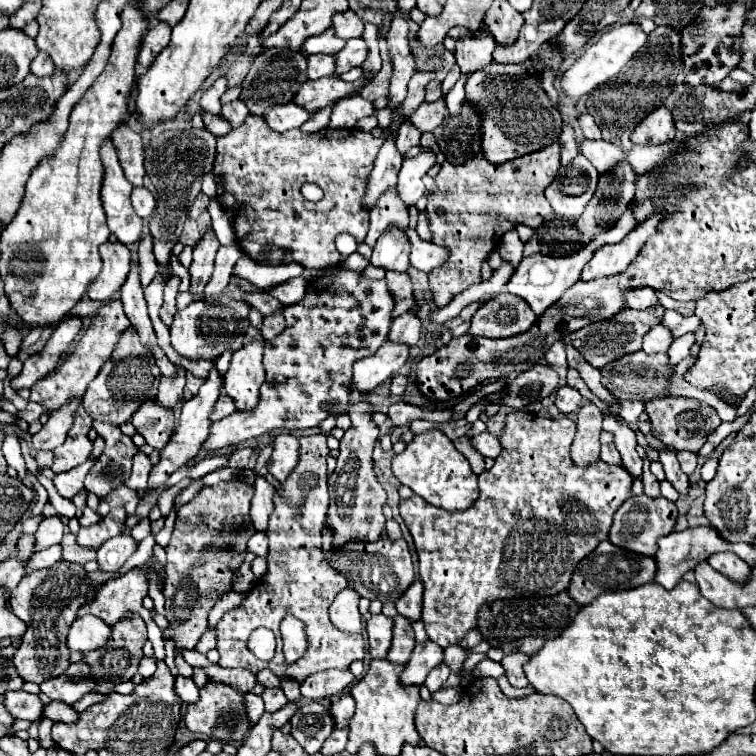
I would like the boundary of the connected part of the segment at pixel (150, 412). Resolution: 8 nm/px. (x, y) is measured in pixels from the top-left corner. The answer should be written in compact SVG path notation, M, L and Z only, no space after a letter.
M152 400L144 402L144 406L140 406L140 410L136 410L136 414L130 418L130 422L138 430L138 434L142 434L146 438L146 442L150 446L154 446L156 450L162 450L168 444L168 440L172 438L174 428L176 428L174 412L158 406Z

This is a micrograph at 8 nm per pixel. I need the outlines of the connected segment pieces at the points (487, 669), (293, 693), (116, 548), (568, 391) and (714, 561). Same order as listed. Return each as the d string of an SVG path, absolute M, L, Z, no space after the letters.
M486 658L486 660L478 662L478 666L474 668L474 676L480 676L480 678L486 678L486 676L500 678L500 676L504 676L504 666L500 662L494 662L494 660Z
M282 678L282 690L288 696L290 702L296 702L302 694L300 694L300 682L292 680L292 678Z
M118 534L110 538L98 548L96 560L100 564L100 570L106 570L106 572L120 570L122 564L136 552L136 548L138 548L138 542L130 534Z
M562 386L556 392L556 402L554 404L564 414L576 412L580 408L580 404L582 404L582 394L576 388L572 388L572 386Z
M718 552L718 554L712 554L708 558L708 564L714 570L722 572L724 576L732 578L734 582L744 582L744 578L748 578L748 570L750 570L750 566L742 558L738 558L734 552Z

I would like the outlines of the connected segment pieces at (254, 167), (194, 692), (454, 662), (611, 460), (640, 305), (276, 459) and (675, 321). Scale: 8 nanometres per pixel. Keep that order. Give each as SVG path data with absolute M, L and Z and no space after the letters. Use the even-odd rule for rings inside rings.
M250 114L240 128L218 138L218 148L216 148L218 154L214 162L214 174L226 178L226 192L234 194L236 200L244 204L234 218L238 246L252 260L260 258L260 250L264 250L266 244L272 244L290 250L292 254L288 256L288 262L300 262L304 268L324 270L336 266L340 262L340 252L336 250L336 236L346 232L354 236L358 244L362 244L368 234L370 220L362 200L368 188L368 176L372 172L376 154L384 144L386 136L388 136L386 128L382 138L374 138L370 132L362 132L354 128L352 130L326 128L316 134L306 134L300 128L288 132L276 132L268 126L264 118L256 118L254 114ZM304 182L318 184L324 190L324 198L320 202L308 202L300 194L300 186Z
M176 678L176 694L182 698L182 702L192 704L198 700L198 686L192 678Z
M460 644L448 646L448 648L444 650L444 664L450 668L450 672L460 672L468 656L470 656L470 650L462 648Z
M608 444L608 446L602 446L602 452L600 452L600 458L608 464L620 464L620 452L616 450L614 444Z
M644 286L644 288L630 288L630 290L624 290L624 304L628 308L636 308L636 310L646 310L648 306L654 306L658 300L656 300L656 294L652 288Z
M278 434L274 440L274 452L272 452L272 466L268 468L270 474L278 480L284 482L292 470L300 462L300 444L298 438L292 434Z
M666 310L666 312L664 312L664 318L662 318L662 324L668 326L674 336L682 336L682 334L686 334L686 332L698 330L698 326L700 326L702 322L700 322L698 316L693 315L690 316L690 318L682 318L678 312Z

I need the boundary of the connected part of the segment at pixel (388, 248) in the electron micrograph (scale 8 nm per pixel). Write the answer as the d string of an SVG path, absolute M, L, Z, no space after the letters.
M388 228L376 242L370 262L386 270L408 270L410 266L410 240L404 230Z

